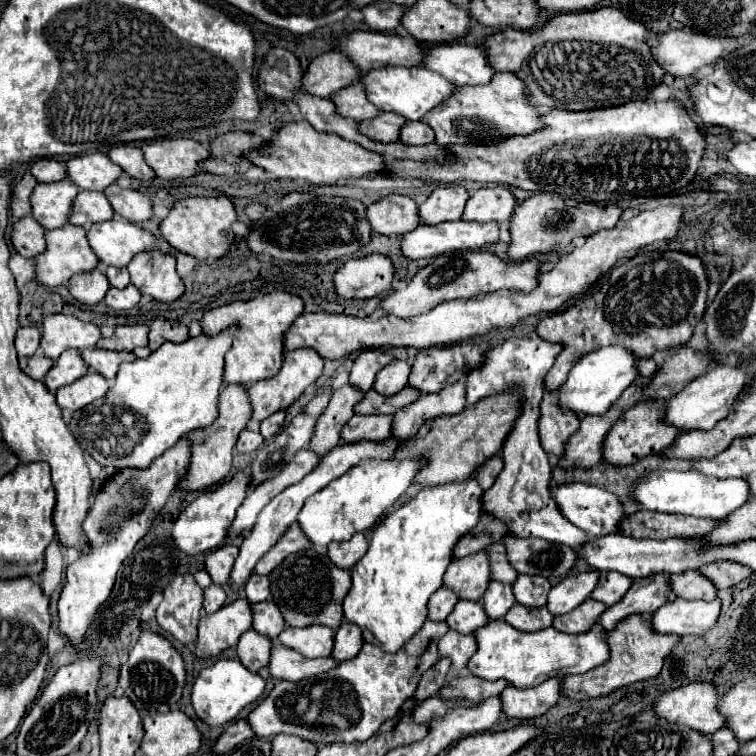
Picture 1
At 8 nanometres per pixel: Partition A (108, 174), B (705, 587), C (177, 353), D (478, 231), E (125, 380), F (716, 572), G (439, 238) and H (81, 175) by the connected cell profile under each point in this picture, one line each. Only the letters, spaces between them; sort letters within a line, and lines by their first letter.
A H
B
C E
D G
F

